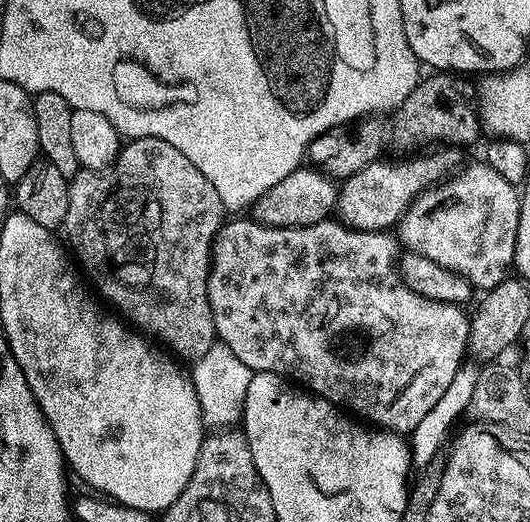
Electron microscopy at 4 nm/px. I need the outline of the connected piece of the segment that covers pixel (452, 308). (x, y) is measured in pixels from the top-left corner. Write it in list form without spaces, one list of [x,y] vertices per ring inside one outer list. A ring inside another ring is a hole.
[[[251,218],[231,220],[221,227],[210,245],[207,297],[209,309],[212,311],[215,339],[225,344],[229,352],[234,354],[234,358],[238,358],[238,362],[242,362],[253,372],[273,372],[276,376],[285,377],[311,395],[335,404],[337,409],[347,410],[353,417],[377,429],[397,434],[411,433],[412,429],[418,426],[418,422],[422,422],[422,418],[430,414],[434,402],[438,402],[438,398],[446,394],[450,382],[454,382],[454,374],[460,368],[464,358],[462,356],[464,352],[466,354],[470,340],[469,313],[459,304],[427,300],[398,279],[397,264],[402,248],[391,231],[363,232],[357,228],[347,228],[332,218],[305,228],[271,228],[258,224]]]

